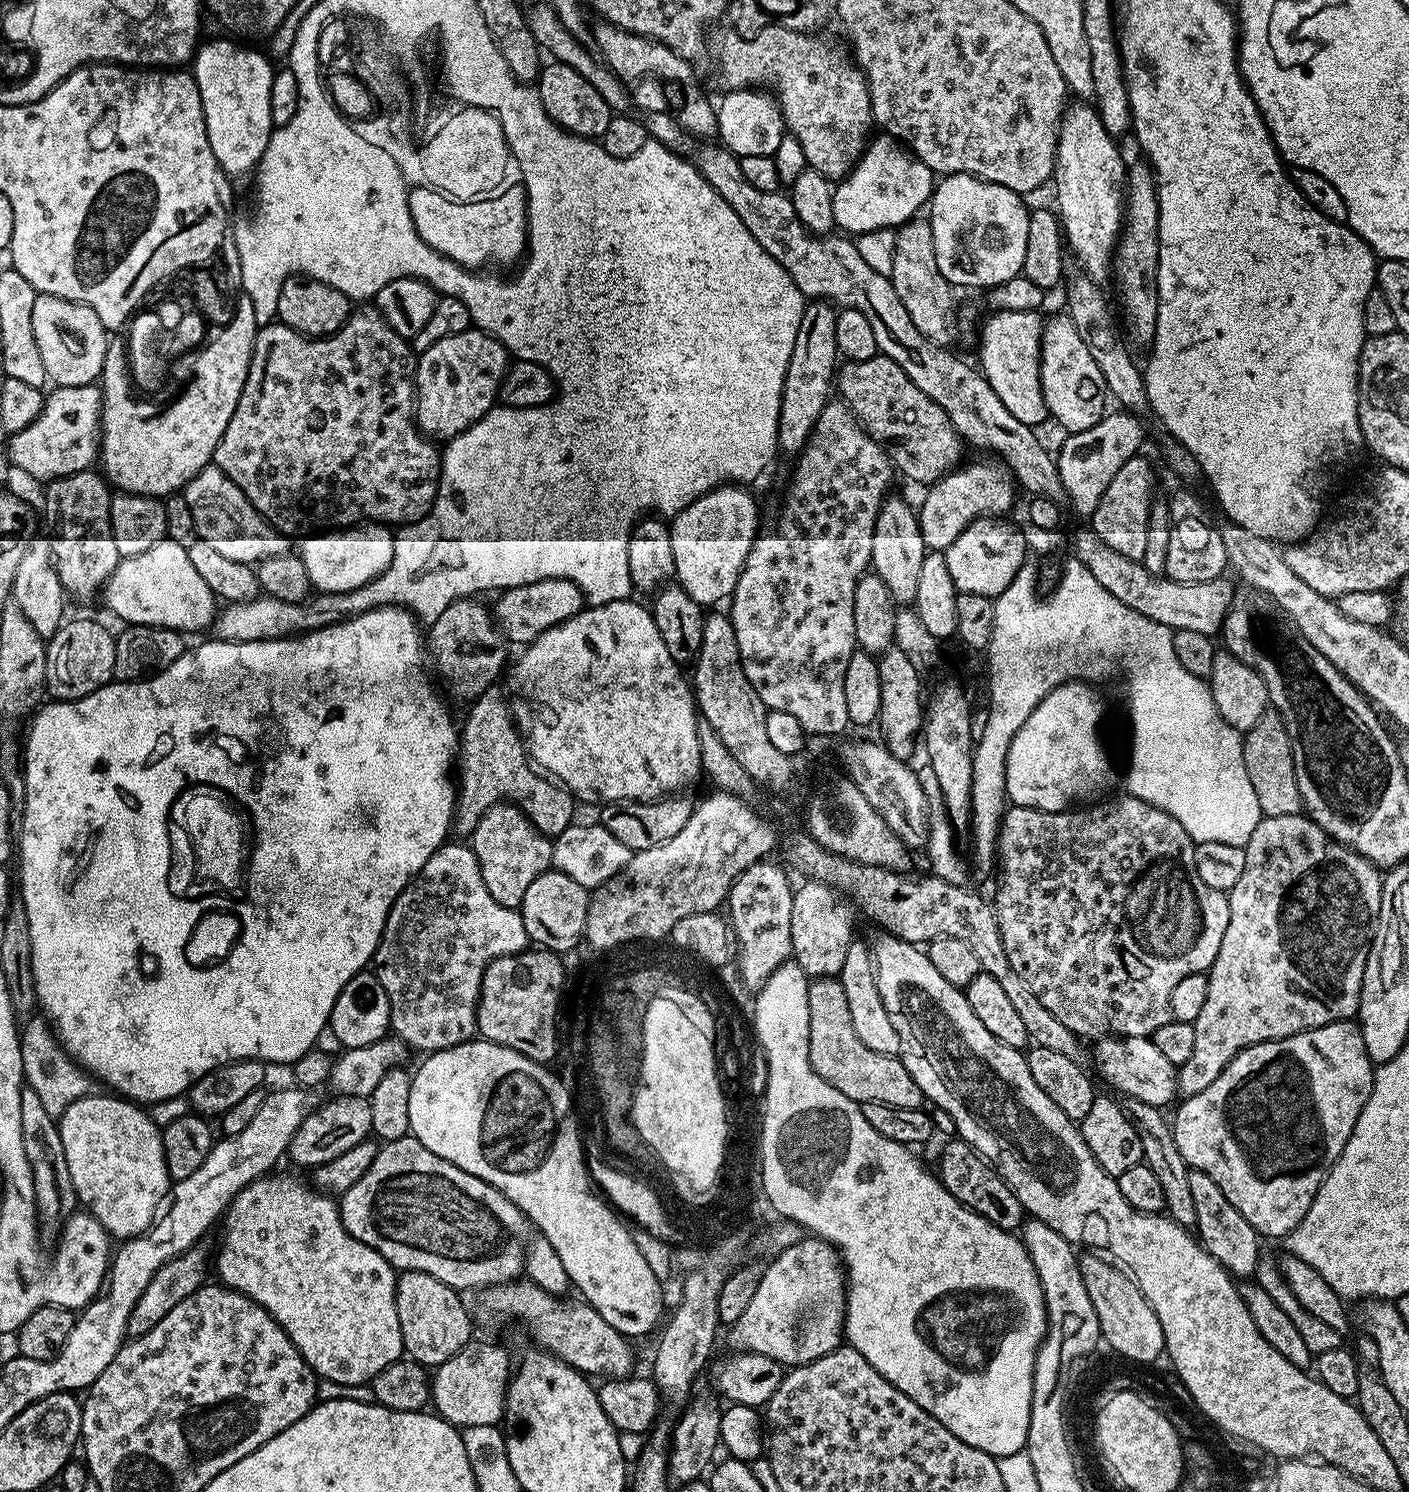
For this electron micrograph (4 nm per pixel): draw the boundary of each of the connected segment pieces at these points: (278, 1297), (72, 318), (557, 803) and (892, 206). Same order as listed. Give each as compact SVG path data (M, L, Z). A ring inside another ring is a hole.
M269 1174L260 1177L252 1184L247 1184L240 1193L232 1200L232 1205L222 1217L224 1224L224 1237L220 1240L220 1249L214 1252L214 1272L217 1272L219 1283L226 1288L233 1288L236 1292L243 1292L254 1302L258 1302L275 1318L286 1330L286 1334L294 1342L294 1346L300 1352L300 1357L312 1367L320 1380L333 1380L343 1384L368 1384L386 1366L390 1366L395 1360L405 1355L404 1343L402 1342L402 1330L398 1322L398 1310L396 1309L396 1277L397 1269L378 1254L366 1242L358 1242L342 1226L340 1221L340 1209L337 1201L331 1195L317 1190L311 1183L299 1180L296 1176L276 1176Z
M37 295L34 302L34 342L38 342L42 366L46 366L46 374L53 385L65 388L99 381L109 339L109 329L102 326L102 318L98 318L90 306L57 296Z
M493 686L484 691L484 693L479 696L478 699L471 701L470 707L472 708L468 712L468 717L465 718L464 724L462 720L462 727L458 732L458 787L456 789L456 815L454 817L454 828L458 833L461 832L461 837L468 838L471 837L472 831L478 826L478 822L486 814L486 810L490 810L494 805L501 802L507 801L509 804L515 804L517 808L523 810L528 816L529 822L538 829L542 835L554 838L558 834L562 834L562 830L566 830L569 826L574 823L574 817L572 816L576 812L576 807L578 807L577 801L574 799L571 792L567 788L561 786L559 783L553 782L547 775L541 774L534 767L533 761L530 759L527 751L525 741L522 739L521 733L520 736L516 733L516 724L512 721L512 712L508 709L508 700L504 697L504 692L500 689L500 686Z
M880 134L864 149L864 155L853 166L852 171L833 187L832 201L834 202L834 222L836 228L844 234L859 234L870 230L893 230L913 219L920 207L927 205L934 191L934 173L918 159L912 151L898 140L893 140L887 134Z

